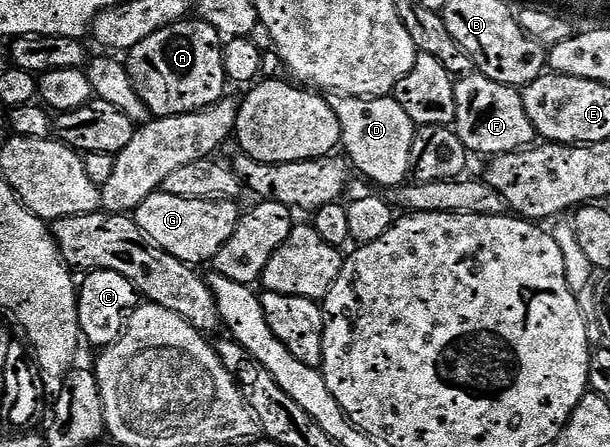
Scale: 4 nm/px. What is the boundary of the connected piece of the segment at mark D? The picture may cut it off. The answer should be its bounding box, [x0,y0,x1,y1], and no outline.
[331,94,418,189]

